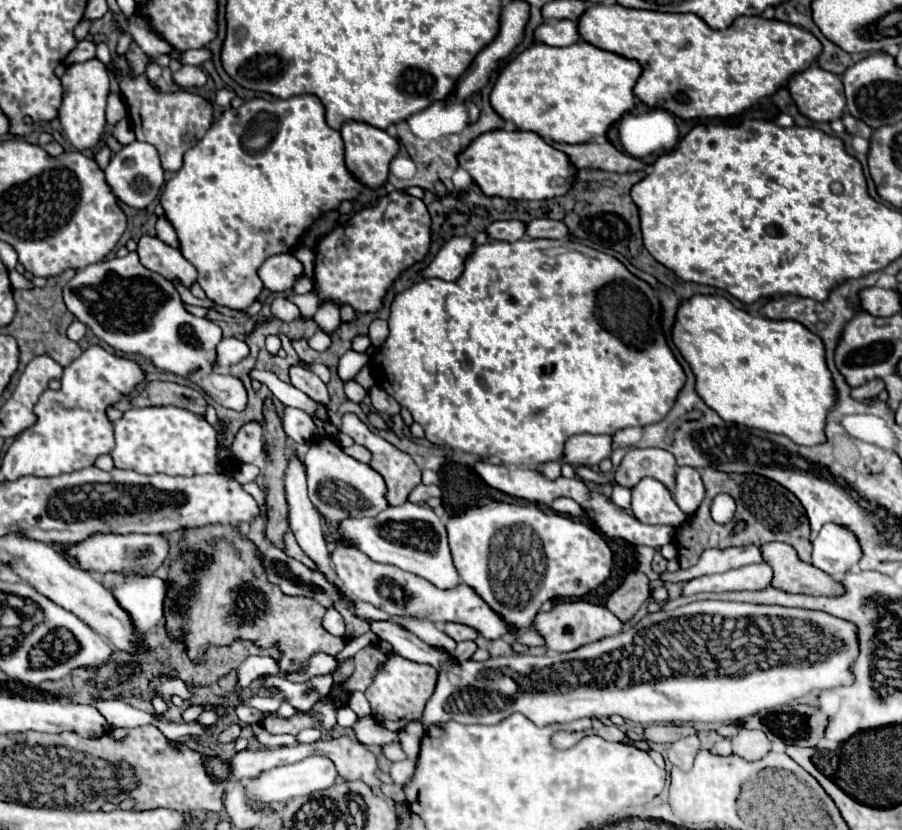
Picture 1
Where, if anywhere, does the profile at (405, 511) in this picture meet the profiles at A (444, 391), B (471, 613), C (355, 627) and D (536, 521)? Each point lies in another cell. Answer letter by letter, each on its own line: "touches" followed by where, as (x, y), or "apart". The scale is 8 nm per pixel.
A: apart
B: touches (398, 567)
C: apart
D: touches (450, 551)

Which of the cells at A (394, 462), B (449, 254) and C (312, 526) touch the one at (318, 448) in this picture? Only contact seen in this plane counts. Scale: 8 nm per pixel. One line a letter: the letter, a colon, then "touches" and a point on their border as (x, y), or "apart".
A: touches (383, 480)
B: apart
C: touches (308, 494)

